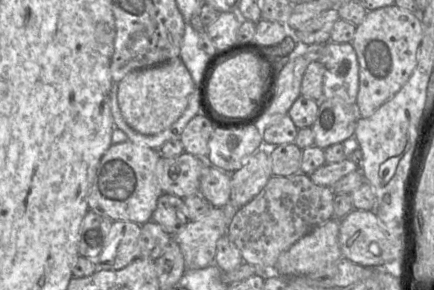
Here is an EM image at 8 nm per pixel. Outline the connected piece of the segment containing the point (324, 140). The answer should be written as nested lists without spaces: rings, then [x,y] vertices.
[[[321,99],[316,120],[311,127],[314,145],[325,150],[333,144],[343,143],[354,136],[359,118],[356,104],[343,106],[339,102]]]

